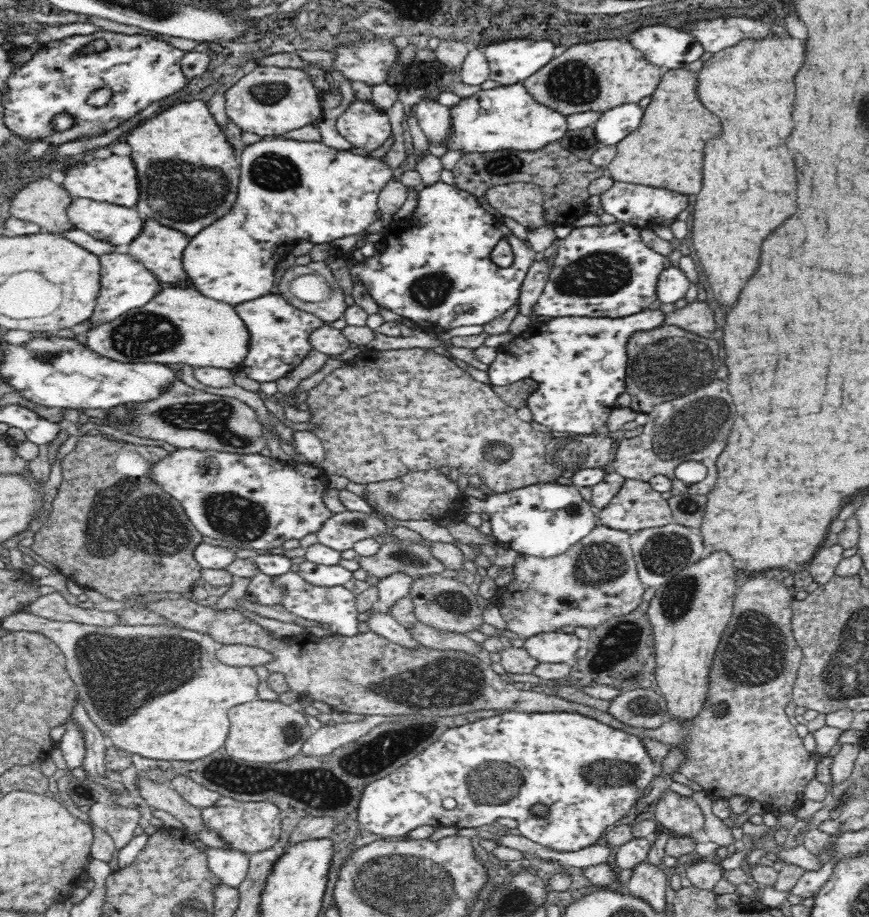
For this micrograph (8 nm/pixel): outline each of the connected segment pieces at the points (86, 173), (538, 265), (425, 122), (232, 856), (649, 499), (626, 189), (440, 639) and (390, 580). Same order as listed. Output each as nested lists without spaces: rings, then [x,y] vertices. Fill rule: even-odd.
[[[112,154],[106,160],[96,158],[89,164],[78,164],[68,168],[64,174],[62,187],[72,198],[88,198],[96,202],[108,202],[127,208],[135,208],[140,198],[138,173],[136,173],[134,161],[131,156],[117,156],[117,154]]]
[[[546,258],[541,261],[535,261],[532,266],[528,268],[519,296],[519,313],[530,317],[530,319],[538,317],[536,314],[533,314],[532,307],[536,304],[542,292],[544,292],[549,278],[550,269],[546,264]]]
[[[419,99],[409,109],[428,139],[430,154],[438,159],[450,150],[448,149],[452,134],[450,109],[438,101],[425,99]]]
[[[208,847],[205,850],[209,869],[225,885],[238,889],[248,872],[249,858],[247,853],[234,849]]]
[[[625,479],[622,488],[616,496],[600,511],[597,512],[600,524],[616,530],[633,532],[644,528],[658,528],[673,522],[673,516],[669,502],[652,487],[650,483],[636,479]]]
[[[615,182],[612,188],[600,195],[604,211],[626,224],[634,225],[640,229],[654,230],[657,226],[668,220],[675,221],[677,216],[688,206],[688,196],[676,194],[670,190],[659,187],[634,185],[624,182]]]
[[[419,621],[407,630],[414,641],[433,650],[454,650],[472,656],[482,650],[482,646],[468,638],[466,634],[438,630]]]
[[[395,572],[380,579],[377,584],[379,598],[375,604],[378,612],[390,615],[390,607],[401,598],[408,597],[413,583],[412,577],[404,572]]]

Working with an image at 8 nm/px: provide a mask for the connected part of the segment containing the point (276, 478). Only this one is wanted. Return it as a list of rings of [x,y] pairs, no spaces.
[[[196,448],[176,449],[174,452],[169,452],[163,459],[153,464],[151,468],[151,479],[156,484],[159,484],[161,489],[168,493],[169,496],[174,497],[180,502],[197,532],[204,536],[214,538],[214,540],[222,540],[222,542],[224,542],[222,546],[228,546],[228,548],[246,548],[257,550],[261,553],[268,552],[271,548],[282,546],[286,540],[292,540],[292,538],[300,540],[307,534],[312,534],[312,532],[316,533],[322,524],[326,522],[326,519],[334,514],[324,505],[324,501],[322,501],[322,493],[326,490],[326,482],[328,482],[326,477],[327,475],[322,478],[322,473],[320,473],[320,490],[318,490],[318,486],[314,484],[312,478],[308,478],[306,474],[300,474],[300,472],[298,472],[296,468],[292,468],[292,466],[282,466],[280,461],[272,458],[267,452],[260,452],[258,454],[236,454],[229,453],[228,451],[198,450]]]

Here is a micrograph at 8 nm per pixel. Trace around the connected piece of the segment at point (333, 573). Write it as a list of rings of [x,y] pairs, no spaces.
[[[304,560],[296,568],[296,572],[314,586],[349,586],[353,578],[352,572],[341,565],[328,566]]]

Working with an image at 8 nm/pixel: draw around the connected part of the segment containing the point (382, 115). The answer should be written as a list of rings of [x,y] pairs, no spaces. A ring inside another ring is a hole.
[[[356,98],[337,118],[338,133],[352,148],[378,150],[391,137],[391,127],[385,110],[376,109],[371,101]]]

